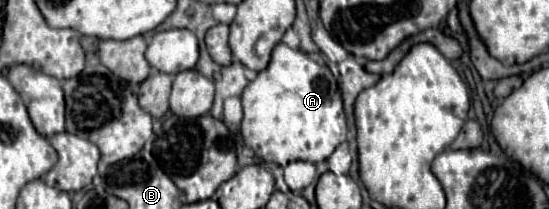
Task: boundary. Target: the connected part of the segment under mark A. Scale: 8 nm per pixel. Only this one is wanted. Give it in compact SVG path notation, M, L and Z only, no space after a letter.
M278 43L264 71L242 91L244 119L240 133L244 145L260 159L285 167L290 161L326 161L346 141L346 117L334 75L312 61L304 51Z

